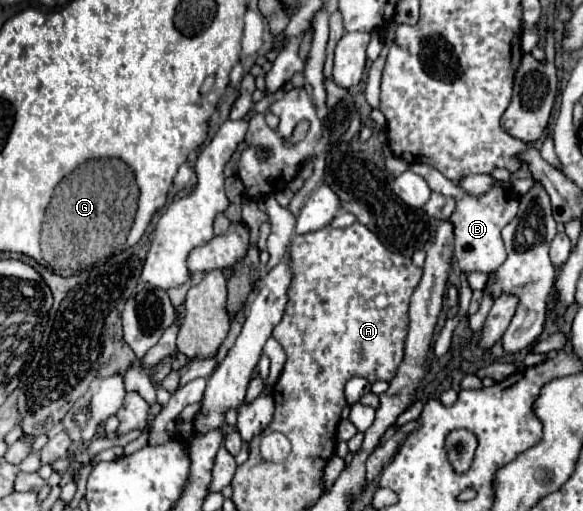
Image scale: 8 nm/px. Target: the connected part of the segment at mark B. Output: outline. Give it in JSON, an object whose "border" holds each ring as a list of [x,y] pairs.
{"border":[[[413,163],[411,171],[421,175],[435,193],[455,197],[457,212],[454,212],[454,222],[452,223],[455,227],[455,261],[457,261],[459,269],[495,273],[503,265],[503,261],[507,259],[501,229],[517,217],[517,207],[519,207],[517,195],[511,193],[509,189],[497,185],[489,193],[473,198],[463,189],[449,183],[449,179],[445,179],[435,167],[429,167],[429,165],[423,165],[423,163]]]}

